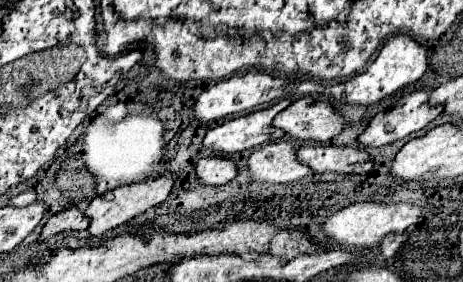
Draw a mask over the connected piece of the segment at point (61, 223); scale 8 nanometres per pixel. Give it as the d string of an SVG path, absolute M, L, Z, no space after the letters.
M68 208L68 210L62 210L62 212L54 214L44 224L42 234L40 234L40 242L50 240L52 236L62 234L64 230L86 230L86 228L88 228L88 220L82 216L82 212L76 210L76 208Z

